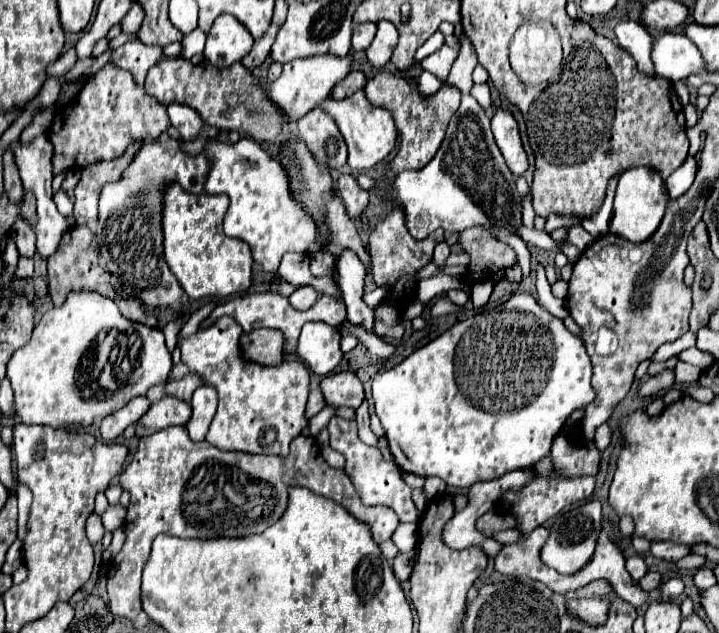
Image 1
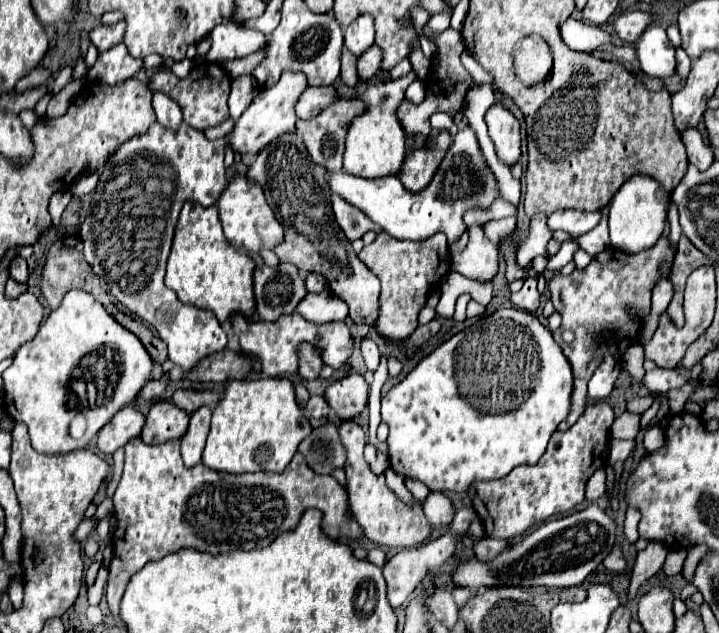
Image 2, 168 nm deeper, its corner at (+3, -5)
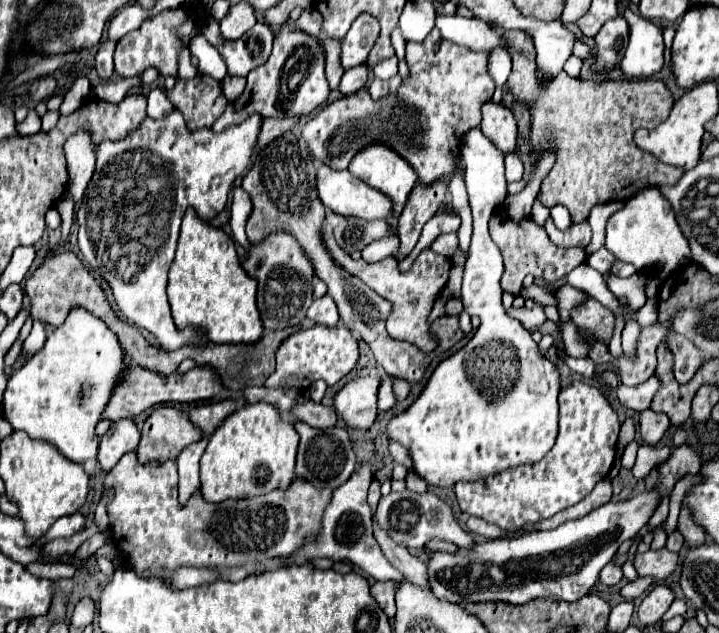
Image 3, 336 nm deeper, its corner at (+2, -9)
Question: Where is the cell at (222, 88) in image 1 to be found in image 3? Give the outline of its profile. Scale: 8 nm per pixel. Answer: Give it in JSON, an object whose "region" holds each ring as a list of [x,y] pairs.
{"region":[[[201,72],[193,80],[179,78],[175,88],[167,92],[167,98],[183,114],[191,130],[211,128],[229,104],[223,96],[221,82]]]}

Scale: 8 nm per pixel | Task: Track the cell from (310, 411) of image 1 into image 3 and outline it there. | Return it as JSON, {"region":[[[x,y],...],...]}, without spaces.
{"region":[[[305,402],[305,404],[297,404],[293,408],[293,414],[311,424],[313,428],[329,428],[329,426],[335,426],[337,424],[337,412],[333,408],[327,408],[323,404],[317,404],[317,402]]]}

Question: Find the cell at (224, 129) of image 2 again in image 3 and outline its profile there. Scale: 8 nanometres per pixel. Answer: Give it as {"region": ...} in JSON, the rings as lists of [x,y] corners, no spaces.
{"region":[[[287,20],[279,26],[279,32],[273,40],[273,52],[267,64],[261,64],[247,76],[247,88],[243,96],[227,106],[221,118],[213,124],[213,132],[219,134],[227,126],[243,122],[247,116],[259,112],[267,118],[283,118],[283,116],[305,116],[321,106],[329,96],[329,82],[325,78],[325,50],[323,44],[315,36],[307,36],[307,32],[297,30],[293,20]]]}

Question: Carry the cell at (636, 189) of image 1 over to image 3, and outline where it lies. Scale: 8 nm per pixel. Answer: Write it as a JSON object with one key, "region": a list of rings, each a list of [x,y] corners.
{"region":[[[641,188],[623,202],[623,208],[607,220],[605,248],[619,262],[631,262],[637,270],[657,270],[661,280],[691,260],[689,244],[677,226],[671,204],[667,204],[659,188]]]}

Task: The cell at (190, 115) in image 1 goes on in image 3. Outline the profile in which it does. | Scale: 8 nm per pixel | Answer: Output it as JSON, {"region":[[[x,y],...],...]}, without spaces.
{"region":[[[153,88],[147,96],[147,102],[149,102],[147,104],[147,116],[155,118],[155,120],[159,120],[159,118],[163,118],[175,110],[173,104],[169,102],[169,98],[165,96],[165,90],[161,90],[161,88]]]}

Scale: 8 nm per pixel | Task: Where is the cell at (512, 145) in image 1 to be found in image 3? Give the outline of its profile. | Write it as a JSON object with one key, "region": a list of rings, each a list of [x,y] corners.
{"region":[[[485,102],[483,106],[483,120],[481,120],[481,132],[503,152],[515,152],[517,144],[517,124],[511,114],[511,110],[503,104]]]}

